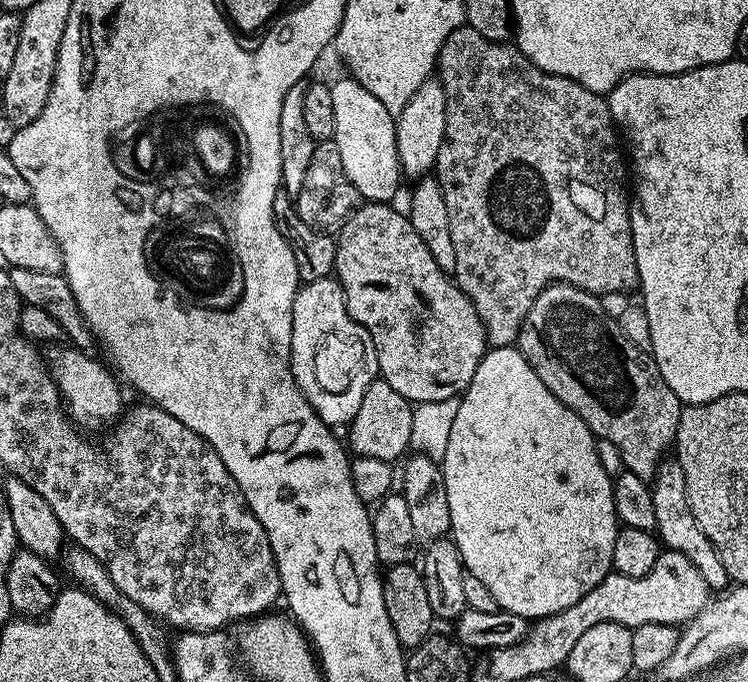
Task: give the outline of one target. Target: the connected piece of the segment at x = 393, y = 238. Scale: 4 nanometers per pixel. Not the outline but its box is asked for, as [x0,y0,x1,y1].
[335,202,489,405]

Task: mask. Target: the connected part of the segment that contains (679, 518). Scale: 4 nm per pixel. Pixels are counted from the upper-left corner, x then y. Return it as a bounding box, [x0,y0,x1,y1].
[650,458,730,590]

